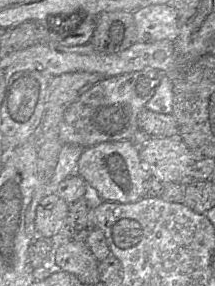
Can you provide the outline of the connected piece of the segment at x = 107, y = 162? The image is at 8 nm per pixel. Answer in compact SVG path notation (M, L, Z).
M128 141L102 142L81 153L76 174L94 188L104 201L133 203L145 197L145 182L151 176L139 155L139 147Z

